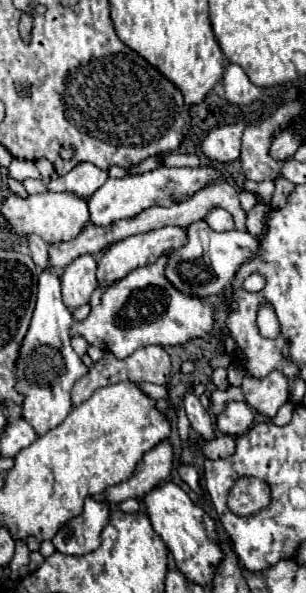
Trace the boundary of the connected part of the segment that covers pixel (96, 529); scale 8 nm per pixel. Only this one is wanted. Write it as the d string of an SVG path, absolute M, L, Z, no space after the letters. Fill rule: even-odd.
M86 496L82 514L68 520L52 538L52 544L56 546L58 552L72 556L80 556L84 552L96 550L100 546L102 528L110 520L110 512L112 508L106 500Z

